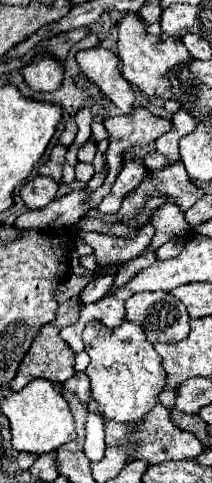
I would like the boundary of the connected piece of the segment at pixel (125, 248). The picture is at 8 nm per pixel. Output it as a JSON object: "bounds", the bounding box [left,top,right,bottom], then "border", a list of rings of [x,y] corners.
{"bounds":[78,223,154,265],"border":[[[146,223],[134,237],[114,237],[114,235],[78,231],[78,239],[94,249],[94,255],[102,265],[118,265],[138,257],[150,245],[152,237],[154,227],[150,223]]]}

